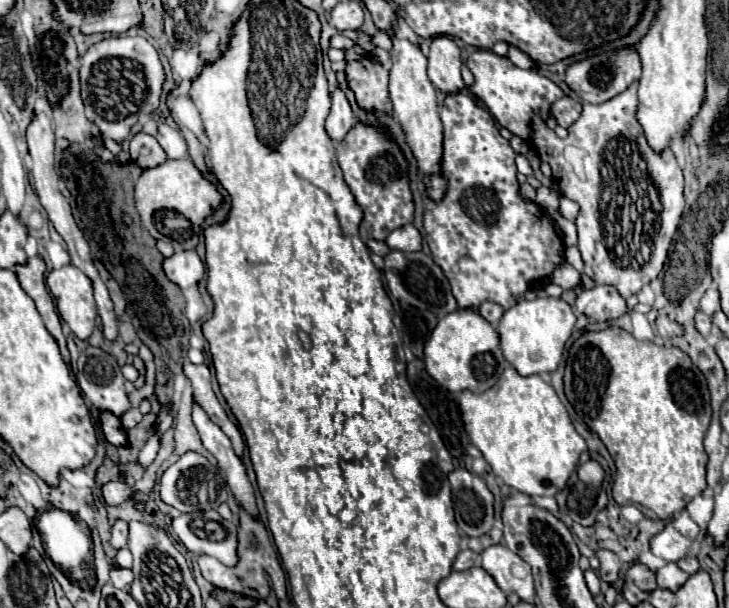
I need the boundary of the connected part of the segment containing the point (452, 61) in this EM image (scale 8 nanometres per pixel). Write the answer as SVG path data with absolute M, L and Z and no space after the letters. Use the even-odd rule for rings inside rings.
M448 36L434 38L428 52L428 76L432 84L444 94L460 92L464 90L460 70L460 50L454 44L454 40Z

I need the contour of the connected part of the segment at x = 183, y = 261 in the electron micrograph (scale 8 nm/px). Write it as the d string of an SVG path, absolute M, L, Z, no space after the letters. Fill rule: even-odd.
M194 250L176 252L172 258L164 260L166 276L178 284L182 290L196 286L204 278L204 264Z

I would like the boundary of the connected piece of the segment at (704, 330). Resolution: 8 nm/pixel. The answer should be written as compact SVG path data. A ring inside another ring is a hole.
M698 310L698 312L696 312L696 330L698 330L702 336L708 336L708 334L710 334L710 328L712 328L710 316Z

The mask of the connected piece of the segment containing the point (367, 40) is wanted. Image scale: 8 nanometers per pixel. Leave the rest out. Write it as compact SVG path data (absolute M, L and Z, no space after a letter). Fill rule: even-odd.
M347 30L343 32L343 35L351 38L356 45L359 45L367 52L371 52L375 49L375 46L372 44L372 36L367 35L363 32L360 32L358 30L352 31Z

